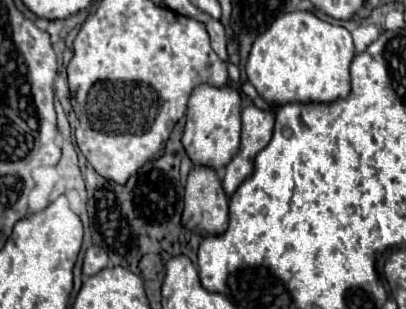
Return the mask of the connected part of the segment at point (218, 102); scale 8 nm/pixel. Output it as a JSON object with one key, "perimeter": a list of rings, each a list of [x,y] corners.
{"perimeter":[[[210,84],[196,86],[188,102],[186,128],[182,136],[182,144],[190,160],[212,168],[226,166],[240,146],[240,128],[242,128],[240,114],[242,114],[242,98],[238,90],[234,90],[232,86],[222,86],[222,88]]]}

